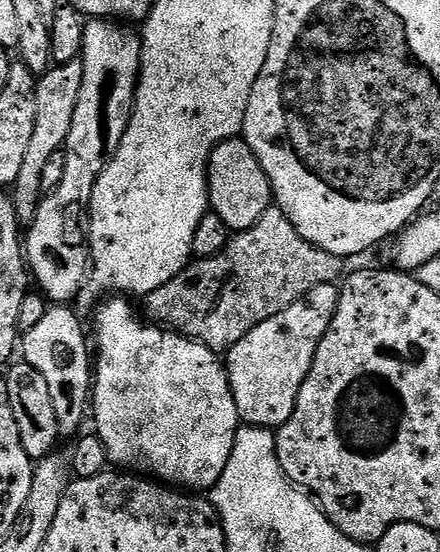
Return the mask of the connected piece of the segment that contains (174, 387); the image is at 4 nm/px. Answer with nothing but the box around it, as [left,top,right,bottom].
[92,295,240,491]

